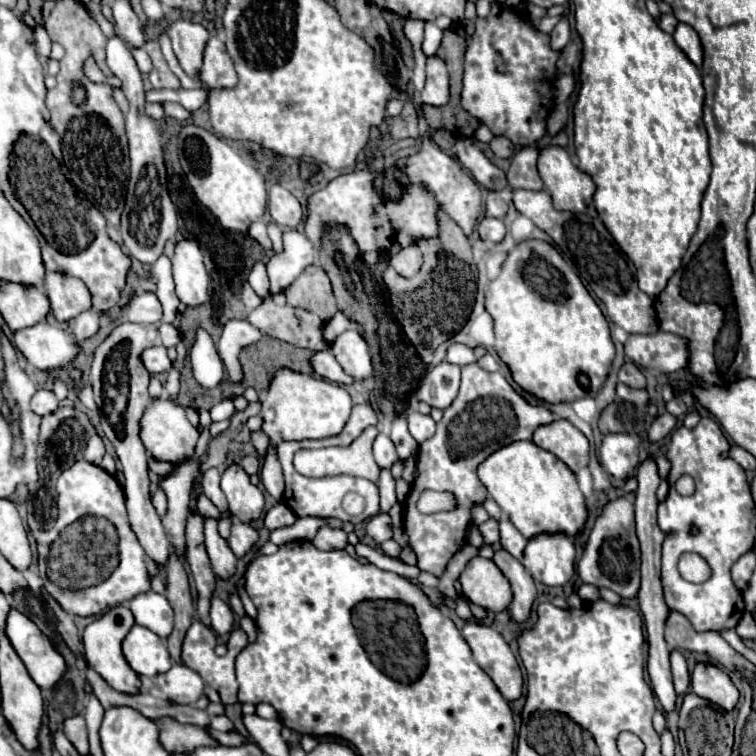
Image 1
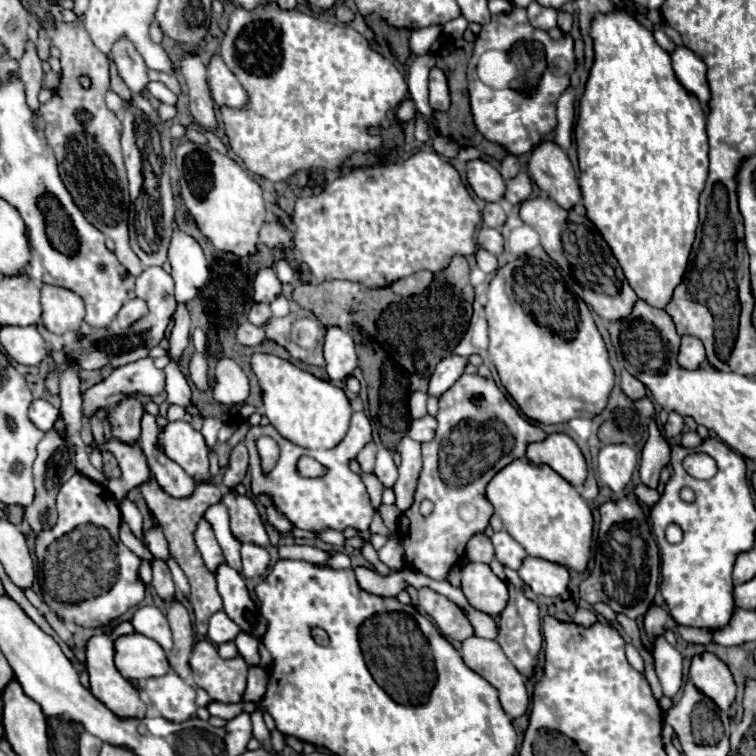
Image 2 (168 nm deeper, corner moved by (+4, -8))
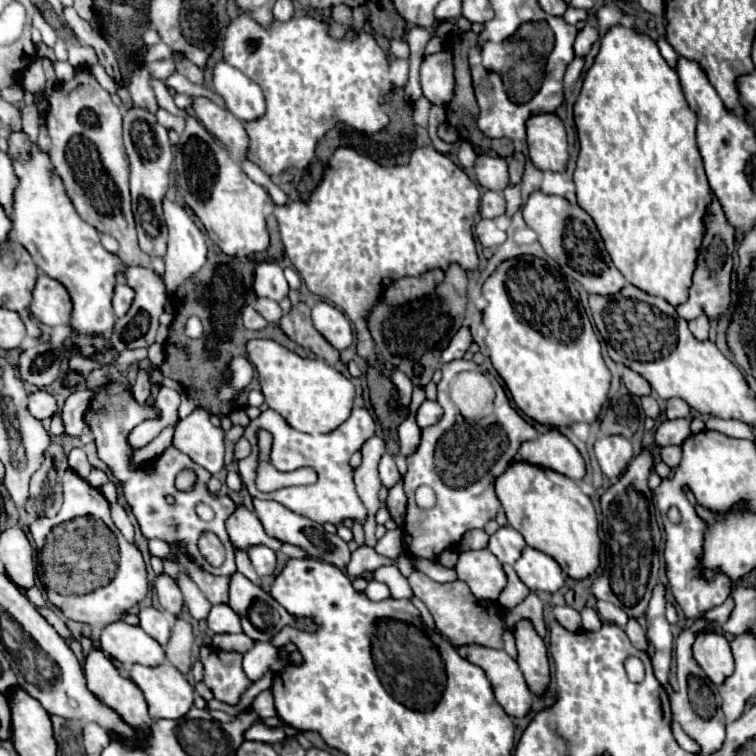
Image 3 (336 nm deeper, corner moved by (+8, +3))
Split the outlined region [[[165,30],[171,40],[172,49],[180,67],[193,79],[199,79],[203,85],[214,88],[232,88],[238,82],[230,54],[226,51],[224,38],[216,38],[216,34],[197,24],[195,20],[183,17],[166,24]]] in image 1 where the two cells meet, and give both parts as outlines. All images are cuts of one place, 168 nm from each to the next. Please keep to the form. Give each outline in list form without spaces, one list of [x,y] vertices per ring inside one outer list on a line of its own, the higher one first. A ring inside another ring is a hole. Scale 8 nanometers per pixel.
[[[186,16],[166,24],[165,30],[180,67],[188,76],[197,79],[203,61],[203,50],[212,32]]]
[[[212,33],[210,39],[206,42],[206,47],[203,50],[203,61],[199,70],[197,79],[203,82],[203,85],[214,88],[232,88],[238,82],[238,77],[233,66],[233,61],[230,54],[226,51],[226,45],[224,38],[220,37],[220,40],[216,38],[216,34]]]

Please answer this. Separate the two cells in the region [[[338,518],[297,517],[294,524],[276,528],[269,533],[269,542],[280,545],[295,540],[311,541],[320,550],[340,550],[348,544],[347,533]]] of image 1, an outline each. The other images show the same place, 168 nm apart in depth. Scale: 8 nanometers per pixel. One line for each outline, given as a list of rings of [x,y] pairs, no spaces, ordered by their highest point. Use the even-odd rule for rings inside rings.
[[[313,516],[297,517],[294,524],[276,528],[269,533],[269,542],[280,545],[287,542],[294,542],[295,540],[312,541],[315,538],[317,530],[321,526],[331,526],[332,528],[342,529],[343,522],[338,518],[319,518]]]
[[[324,525],[317,530],[316,536],[311,542],[316,548],[328,551],[344,549],[348,544],[348,539],[347,533],[343,529]]]

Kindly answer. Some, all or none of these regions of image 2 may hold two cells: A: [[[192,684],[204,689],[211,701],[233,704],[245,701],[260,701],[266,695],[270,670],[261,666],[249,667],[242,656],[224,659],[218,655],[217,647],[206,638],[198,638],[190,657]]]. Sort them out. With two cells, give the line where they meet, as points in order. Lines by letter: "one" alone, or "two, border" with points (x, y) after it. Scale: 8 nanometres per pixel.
A: two, border (249, 667), (247, 670), (246, 687), (242, 694), (243, 699)

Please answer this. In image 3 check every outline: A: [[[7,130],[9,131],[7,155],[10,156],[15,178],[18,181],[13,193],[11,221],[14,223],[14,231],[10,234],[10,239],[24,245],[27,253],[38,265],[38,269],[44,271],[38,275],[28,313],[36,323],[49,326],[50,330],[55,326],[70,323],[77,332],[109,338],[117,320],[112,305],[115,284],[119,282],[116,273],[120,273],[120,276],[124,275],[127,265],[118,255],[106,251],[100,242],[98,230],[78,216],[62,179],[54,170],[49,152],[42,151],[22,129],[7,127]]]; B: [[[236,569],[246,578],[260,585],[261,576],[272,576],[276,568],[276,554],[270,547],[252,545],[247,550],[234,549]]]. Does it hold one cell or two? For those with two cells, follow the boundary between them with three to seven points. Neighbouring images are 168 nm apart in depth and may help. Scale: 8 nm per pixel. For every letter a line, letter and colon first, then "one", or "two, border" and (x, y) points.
A: two, border (44, 273), (55, 278), (67, 290), (72, 303), (70, 322)
B: two, border (247, 550), (246, 554), (250, 563), (254, 571), (260, 576)

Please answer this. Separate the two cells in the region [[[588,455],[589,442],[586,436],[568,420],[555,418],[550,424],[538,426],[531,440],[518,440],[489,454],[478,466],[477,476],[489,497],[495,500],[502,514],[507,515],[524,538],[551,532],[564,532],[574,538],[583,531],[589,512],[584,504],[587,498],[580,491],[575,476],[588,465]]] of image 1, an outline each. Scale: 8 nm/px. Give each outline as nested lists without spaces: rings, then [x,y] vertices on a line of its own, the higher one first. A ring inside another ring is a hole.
[[[555,418],[550,424],[538,426],[531,439],[562,460],[572,472],[579,472],[589,463],[589,442],[568,420]]]
[[[532,439],[506,444],[506,446],[502,446],[502,448],[489,454],[478,466],[477,476],[486,488],[489,497],[493,498],[501,508],[502,514],[507,515],[510,522],[526,539],[551,532],[564,532],[574,538],[585,527],[589,509],[586,510],[584,501],[586,502],[587,498],[578,487],[575,472],[567,468],[566,464],[563,464],[562,460],[552,452],[539,448]]]

